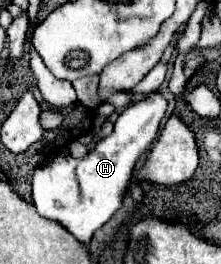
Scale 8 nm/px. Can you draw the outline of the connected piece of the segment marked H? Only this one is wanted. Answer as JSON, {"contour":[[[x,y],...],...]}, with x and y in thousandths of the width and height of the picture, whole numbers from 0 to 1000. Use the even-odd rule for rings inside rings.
{"contour":[[[683,348],[611,386],[520,462],[502,515],[448,530],[385,598],[249,591],[204,629],[149,652],[149,773],[195,826],[231,826],[294,856],[357,917],[394,924],[439,864],[457,864],[548,780],[593,697],[602,636],[629,598],[683,561],[719,470],[747,439],[756,379],[729,348]]]}

